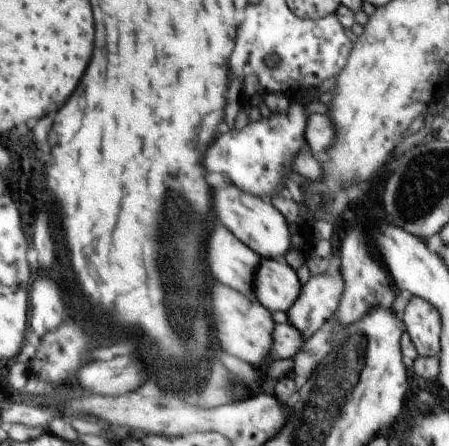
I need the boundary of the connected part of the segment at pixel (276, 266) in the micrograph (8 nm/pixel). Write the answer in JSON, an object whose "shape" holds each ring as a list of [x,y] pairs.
{"shape":[[[261,258],[251,280],[250,295],[268,310],[287,313],[299,300],[302,282],[296,270],[283,260]]]}

